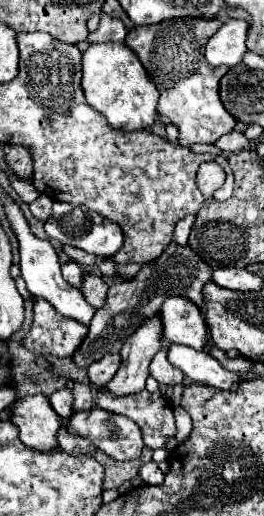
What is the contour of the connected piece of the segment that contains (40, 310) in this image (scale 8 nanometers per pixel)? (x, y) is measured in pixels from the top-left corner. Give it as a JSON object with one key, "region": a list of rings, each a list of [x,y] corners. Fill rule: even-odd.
{"region":[[[34,300],[34,322],[24,338],[24,348],[34,354],[52,354],[58,358],[70,358],[86,338],[88,328],[74,320],[64,320],[54,312],[46,300]]]}

